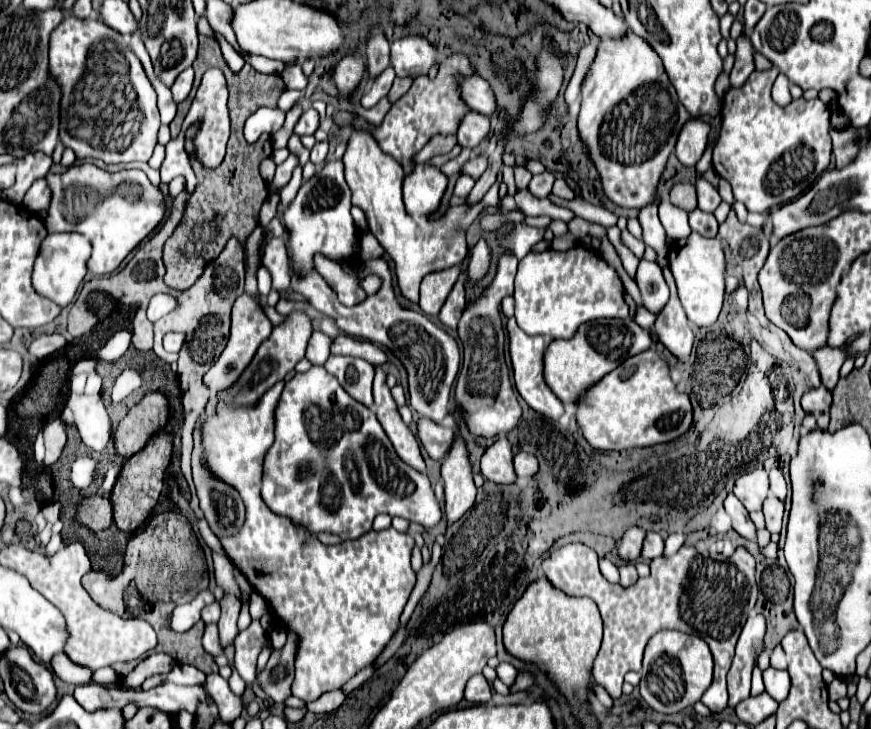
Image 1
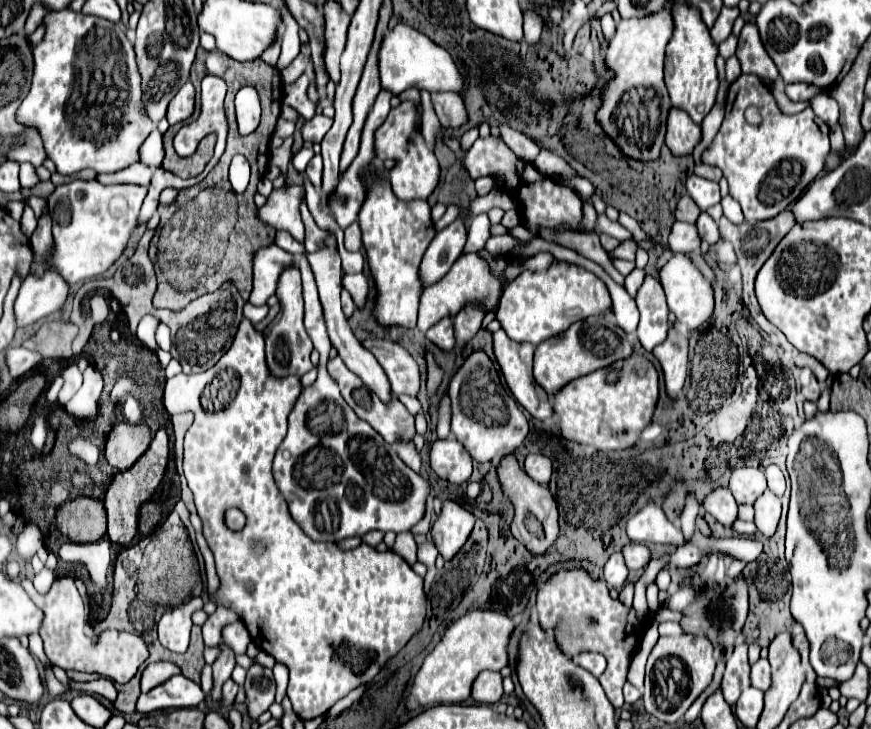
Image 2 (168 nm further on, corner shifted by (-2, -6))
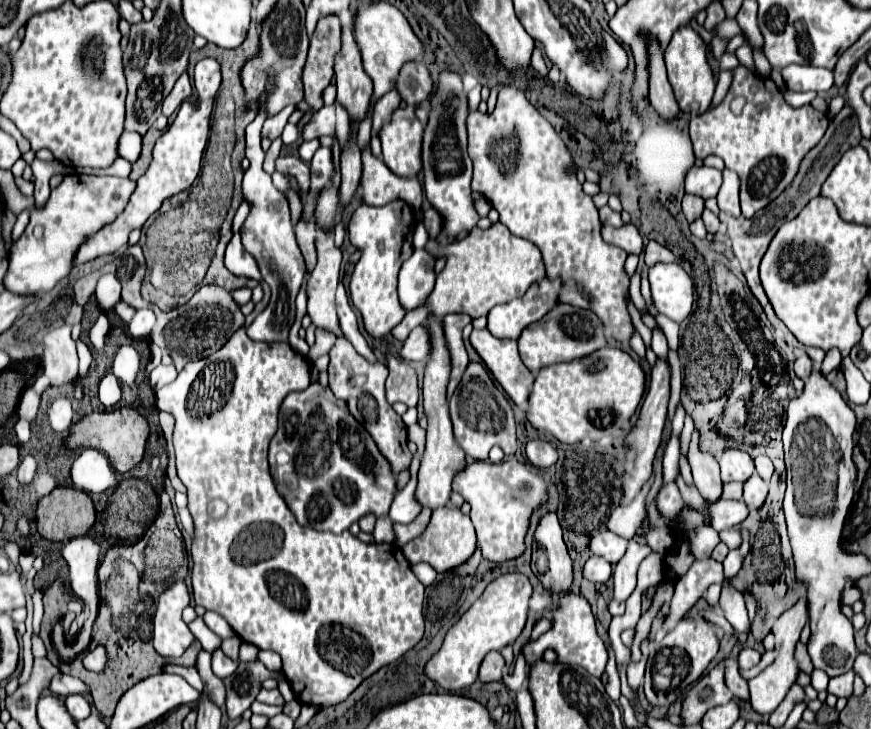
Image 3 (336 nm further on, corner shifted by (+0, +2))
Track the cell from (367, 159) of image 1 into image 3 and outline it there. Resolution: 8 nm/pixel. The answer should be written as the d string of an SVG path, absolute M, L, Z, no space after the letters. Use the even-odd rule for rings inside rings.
M395 199L383 207L361 204L349 221L349 239L353 247L359 247L361 259L355 263L351 275L351 299L363 315L365 329L373 337L385 337L399 321L405 317L403 305L399 305L397 295L397 273L407 257L413 253L413 233L415 217L407 201Z

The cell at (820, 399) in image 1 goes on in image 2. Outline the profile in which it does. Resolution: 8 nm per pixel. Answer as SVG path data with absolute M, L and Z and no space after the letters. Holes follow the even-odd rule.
M813 376L810 384L807 387L803 387L801 390L805 399L809 401L817 401L819 399L819 393L821 393L821 387L817 379Z

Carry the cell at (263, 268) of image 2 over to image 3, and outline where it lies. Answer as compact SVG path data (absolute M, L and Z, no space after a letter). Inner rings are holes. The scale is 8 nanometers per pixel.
M235 233L233 239L227 245L227 263L229 263L227 267L229 267L231 273L243 275L243 277L251 277L251 279L257 279L257 281L263 281L255 257L251 257L251 253L247 253L243 249L241 233Z

